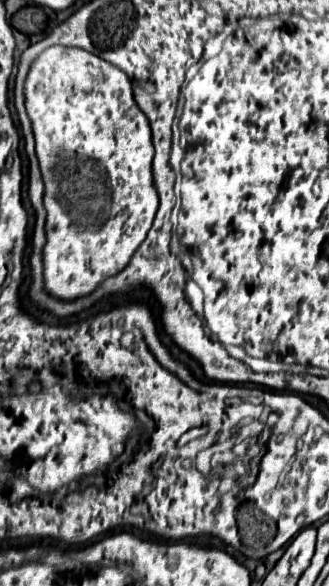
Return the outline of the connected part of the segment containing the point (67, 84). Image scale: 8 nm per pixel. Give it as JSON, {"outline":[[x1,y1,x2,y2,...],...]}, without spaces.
{"outline":[[52,46,48,50,44,50,32,64,30,74,26,78,26,110,28,116,32,120,34,126,34,136,36,136,36,154,40,160,40,170,44,176,44,184,46,184,46,194,44,194,44,202,46,202,46,210,48,210,48,218,46,218,46,250,44,250,44,278,46,278,46,290,52,296,58,296,62,300,74,300,78,296,86,296,90,294,104,278,114,276,118,270,122,270,134,250,144,242,148,230,152,228,154,216,158,212,158,192,154,186,154,174,152,174,152,162,154,162,154,144,152,144,152,130,150,130,150,122,144,116,144,112,138,108,134,94,132,94,132,84,128,80,128,76,116,68,114,64,102,60,100,56,82,50,82,48,64,48,64,46]]}

